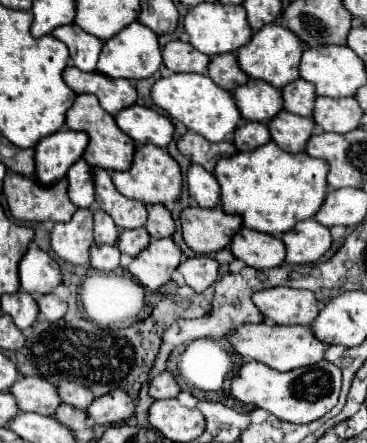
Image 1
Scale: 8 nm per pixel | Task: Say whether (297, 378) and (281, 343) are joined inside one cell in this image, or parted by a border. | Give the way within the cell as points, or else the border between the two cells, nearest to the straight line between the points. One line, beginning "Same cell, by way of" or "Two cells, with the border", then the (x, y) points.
Two cells, with the border (245, 362), (257, 361), (268, 365), (268, 367), (276, 371), (286, 372), (292, 369), (299, 369), (300, 367), (309, 367), (324, 358)

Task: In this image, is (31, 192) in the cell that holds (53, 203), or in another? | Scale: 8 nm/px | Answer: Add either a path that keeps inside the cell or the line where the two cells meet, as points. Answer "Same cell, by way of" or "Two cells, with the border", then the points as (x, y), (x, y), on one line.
Same cell, by way of (42, 196)

